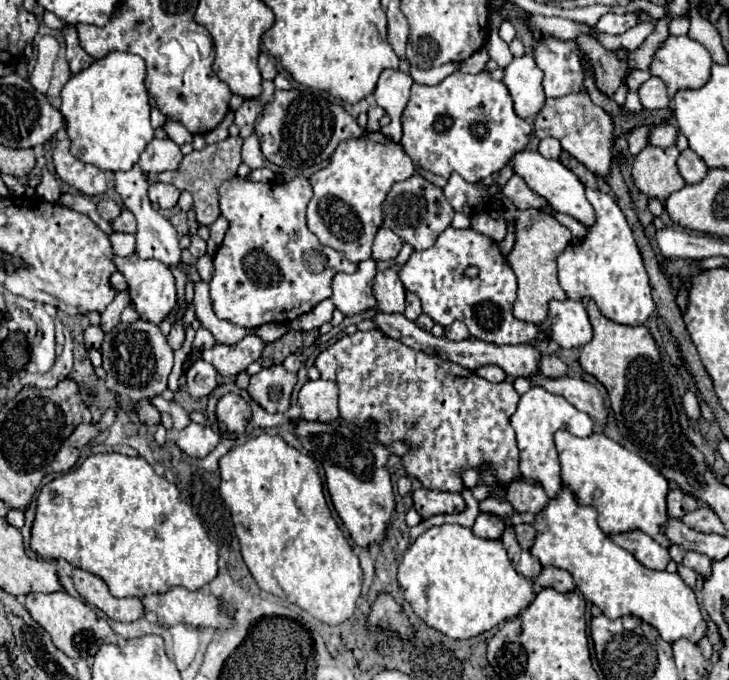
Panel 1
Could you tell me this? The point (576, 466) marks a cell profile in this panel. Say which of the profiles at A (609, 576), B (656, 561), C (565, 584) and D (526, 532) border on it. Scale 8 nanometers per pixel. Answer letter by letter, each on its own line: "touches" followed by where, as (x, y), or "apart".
A: touches (587, 505)
B: touches (644, 533)
C: apart
D: apart

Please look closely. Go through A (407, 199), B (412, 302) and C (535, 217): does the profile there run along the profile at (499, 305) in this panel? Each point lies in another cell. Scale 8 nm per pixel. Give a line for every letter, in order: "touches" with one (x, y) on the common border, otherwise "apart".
A: touches (434, 242)
B: touches (417, 298)
C: touches (516, 296)

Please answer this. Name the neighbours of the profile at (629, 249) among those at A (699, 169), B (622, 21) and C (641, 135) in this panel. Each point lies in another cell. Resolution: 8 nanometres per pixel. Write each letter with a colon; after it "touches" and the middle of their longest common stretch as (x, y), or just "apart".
A: apart
B: apart
C: apart

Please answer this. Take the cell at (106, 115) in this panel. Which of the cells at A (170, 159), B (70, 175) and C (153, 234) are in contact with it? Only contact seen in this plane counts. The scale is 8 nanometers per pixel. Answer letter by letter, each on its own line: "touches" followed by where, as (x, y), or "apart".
A: touches (143, 149)
B: touches (79, 159)
C: touches (126, 170)

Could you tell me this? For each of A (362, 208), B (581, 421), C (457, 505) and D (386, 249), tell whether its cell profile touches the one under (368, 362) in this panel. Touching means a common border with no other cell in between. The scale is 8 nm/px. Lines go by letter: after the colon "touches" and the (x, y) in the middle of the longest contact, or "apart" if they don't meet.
A: apart
B: touches (515, 437)
C: touches (440, 490)
D: apart

